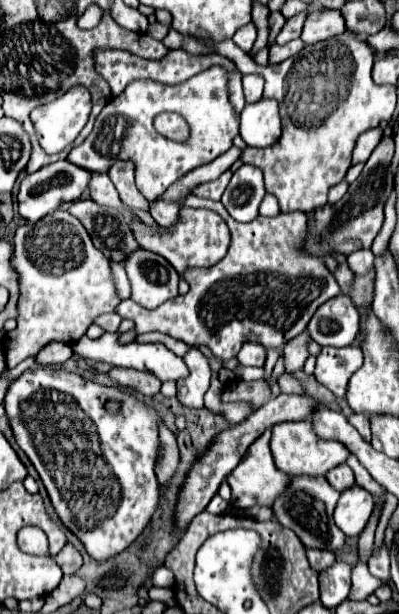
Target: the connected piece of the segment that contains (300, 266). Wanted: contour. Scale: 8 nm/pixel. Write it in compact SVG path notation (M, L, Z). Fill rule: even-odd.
M186 195L180 203L156 199L150 215L162 227L172 227L178 221L182 207L206 207L216 211L230 227L230 247L224 259L208 269L194 269L184 275L190 285L186 295L166 301L158 309L144 309L136 301L126 299L116 307L122 319L132 319L136 333L160 331L190 347L208 347L212 351L212 373L222 369L224 361L238 355L246 341L262 343L264 347L280 347L300 335L314 311L328 299L340 295L334 275L320 259L300 251L306 231L306 213L280 213L276 217L256 217L250 223L234 221L220 201Z

